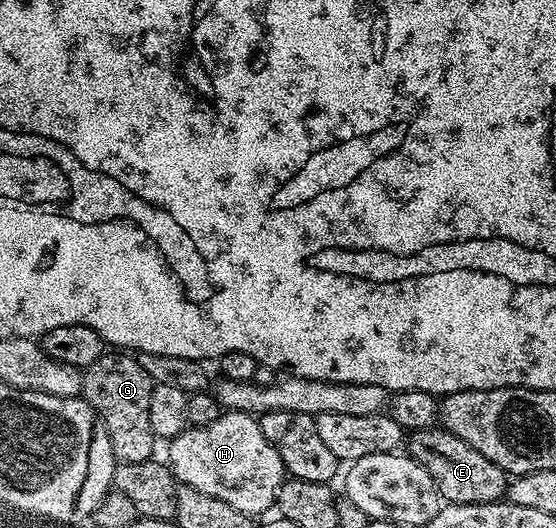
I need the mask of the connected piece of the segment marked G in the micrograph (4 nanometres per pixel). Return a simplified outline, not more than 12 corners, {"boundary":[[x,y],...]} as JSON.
{"boundary":[[129,351],[83,371],[81,396],[120,464],[154,456],[151,375]]}

